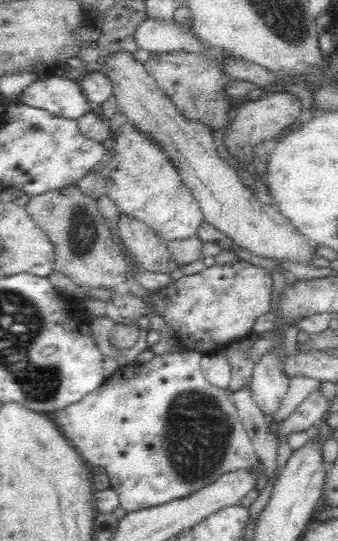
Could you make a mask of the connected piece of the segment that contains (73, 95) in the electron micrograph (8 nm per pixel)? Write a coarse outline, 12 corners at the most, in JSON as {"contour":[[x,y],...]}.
{"contour":[[57,72],[21,100],[71,121],[91,111],[76,79]]}

